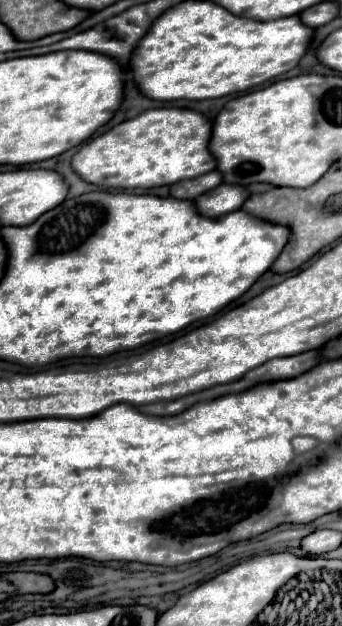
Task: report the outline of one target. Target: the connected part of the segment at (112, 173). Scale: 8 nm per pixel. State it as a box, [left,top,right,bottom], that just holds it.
[72,107,216,189]

